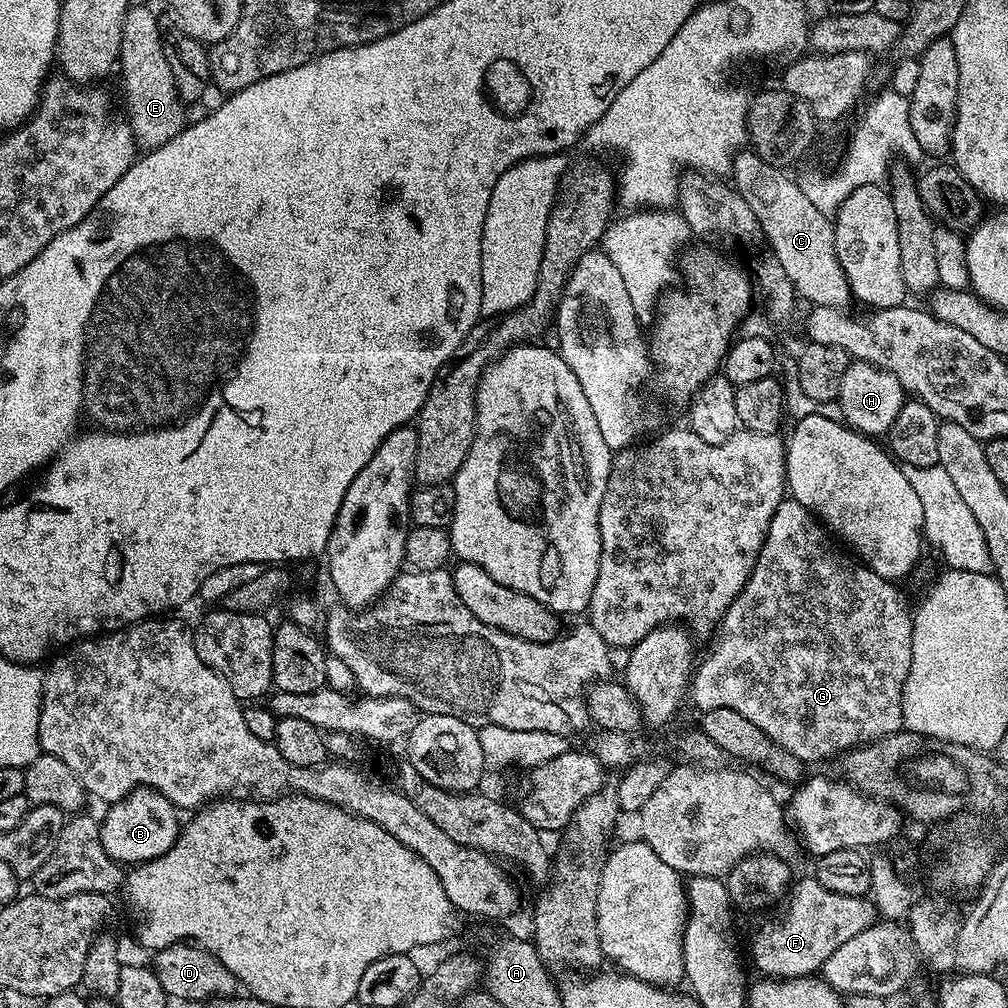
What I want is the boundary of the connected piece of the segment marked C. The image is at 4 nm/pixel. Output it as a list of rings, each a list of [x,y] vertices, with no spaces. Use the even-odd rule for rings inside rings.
[[[741,150],[736,153],[734,157],[735,172],[734,187],[742,198],[746,198],[750,210],[754,210],[754,218],[758,218],[760,223],[760,232],[768,239],[771,246],[769,248],[771,255],[781,263],[786,276],[790,278],[790,282],[796,290],[797,297],[803,301],[808,300],[809,305],[812,306],[848,308],[851,305],[850,302],[854,300],[854,295],[836,253],[835,223],[829,216],[822,214],[822,210],[817,210],[810,203],[810,198],[806,198],[806,194],[802,194],[799,183],[793,177],[791,180],[785,169],[766,162],[754,150]]]

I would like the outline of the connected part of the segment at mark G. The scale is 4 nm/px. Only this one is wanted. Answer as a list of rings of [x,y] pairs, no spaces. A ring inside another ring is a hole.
[[[785,498],[774,510],[774,518],[770,522],[770,530],[764,539],[762,550],[758,554],[758,562],[754,562],[754,570],[746,582],[746,586],[734,598],[734,602],[720,619],[719,625],[711,641],[712,649],[704,656],[704,661],[695,665],[690,679],[690,700],[700,707],[701,713],[710,710],[738,710],[749,722],[754,722],[762,734],[769,736],[778,746],[790,750],[794,758],[805,762],[811,760],[828,760],[839,757],[849,748],[858,748],[861,744],[871,744],[873,740],[881,740],[901,731],[903,722],[903,687],[906,685],[906,676],[911,664],[911,634],[913,609],[904,601],[904,596],[899,592],[897,585],[891,580],[874,574],[868,565],[859,559],[853,558],[847,551],[839,552],[832,545],[833,537],[826,531],[825,525],[813,516],[806,506],[798,501]]]

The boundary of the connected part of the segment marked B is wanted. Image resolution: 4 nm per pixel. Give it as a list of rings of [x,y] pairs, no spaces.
[[[135,788],[126,798],[111,805],[101,819],[100,837],[107,856],[124,866],[135,866],[160,857],[176,844],[182,827],[179,811],[161,792],[152,788]]]

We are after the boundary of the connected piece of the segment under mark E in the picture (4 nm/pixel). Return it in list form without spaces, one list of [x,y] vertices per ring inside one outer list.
[[[133,6],[128,9],[122,30],[119,72],[124,79],[124,100],[128,103],[126,119],[132,126],[137,149],[151,150],[166,146],[166,142],[173,140],[186,126],[186,105],[176,88],[170,62],[166,62],[157,13],[152,13],[148,8]]]

